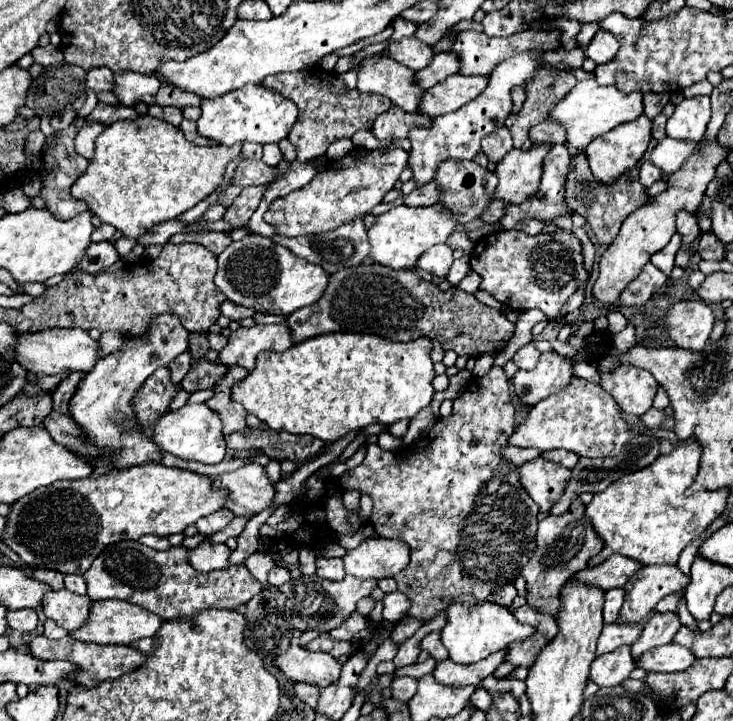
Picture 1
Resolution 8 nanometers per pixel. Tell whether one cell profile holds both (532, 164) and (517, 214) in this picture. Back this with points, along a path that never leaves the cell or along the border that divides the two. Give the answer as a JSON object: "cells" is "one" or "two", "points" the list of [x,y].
{"cells":"two","points":[[508,205],[519,205],[535,195],[541,183],[543,160],[550,152],[551,145]]}

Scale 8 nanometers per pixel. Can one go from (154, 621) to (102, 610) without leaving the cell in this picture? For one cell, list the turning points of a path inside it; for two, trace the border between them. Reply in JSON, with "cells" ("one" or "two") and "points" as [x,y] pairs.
{"cells":"one","points":[[148,626],[124,610]]}

